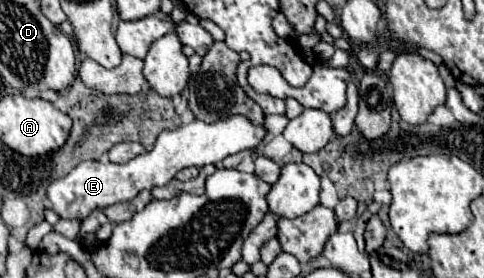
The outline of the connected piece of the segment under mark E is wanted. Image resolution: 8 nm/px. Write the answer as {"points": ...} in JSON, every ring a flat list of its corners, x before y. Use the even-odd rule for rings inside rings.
{"points":[[229,116,215,124,193,120,187,126,161,132,151,152,145,152,125,164,113,164,113,162,103,164,97,160,81,162,67,176,51,182,47,188,47,196,53,202,53,210,59,218,83,222,93,210,99,208,103,210,117,202,129,202,141,190,153,190,155,186,169,184,181,168,189,168,189,166,201,168,207,164,221,164,221,160,231,154,237,154,247,148,257,148,263,136,265,136,265,126,253,126,245,116]]}

